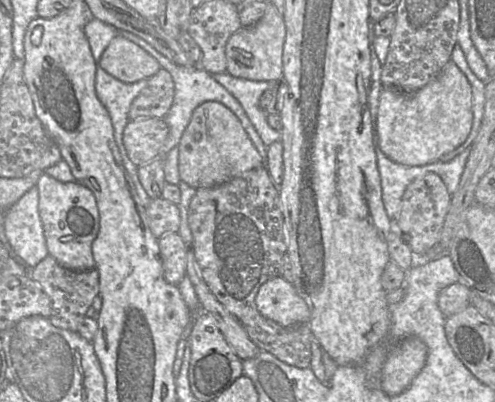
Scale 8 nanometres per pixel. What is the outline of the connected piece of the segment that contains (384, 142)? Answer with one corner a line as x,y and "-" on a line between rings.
451,59
432,81
413,94
382,87
376,133
382,152
394,162
405,166
438,162
465,142
472,123
472,88
465,74

